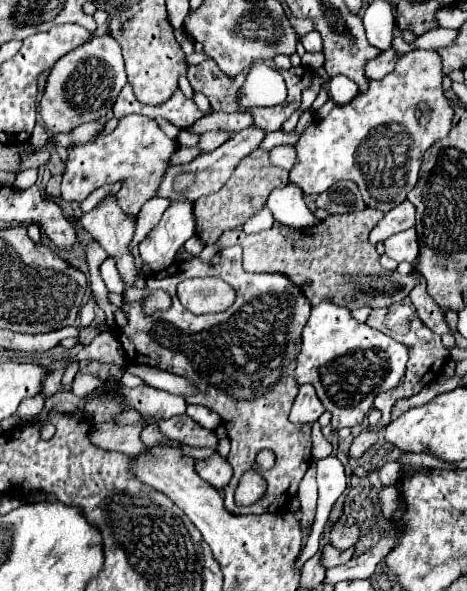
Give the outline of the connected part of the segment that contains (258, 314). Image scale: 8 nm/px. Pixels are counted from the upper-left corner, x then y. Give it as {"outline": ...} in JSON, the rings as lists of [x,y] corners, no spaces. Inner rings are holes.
{"outline":[[[239,245],[227,247],[215,253],[209,263],[199,259],[177,261],[171,267],[153,273],[147,279],[147,289],[125,289],[123,297],[129,303],[129,309],[125,311],[129,323],[117,331],[117,339],[125,349],[127,363],[151,365],[193,379],[193,383],[199,387],[199,395],[187,397],[187,403],[205,405],[221,415],[223,427],[231,439],[231,453],[227,461],[233,467],[233,477],[229,485],[223,487],[223,497],[225,509],[235,515],[283,511],[285,503],[297,493],[299,481],[311,463],[311,425],[293,425],[289,421],[289,405],[285,405],[285,415],[273,417],[271,413],[281,413],[281,405],[273,387],[261,385],[263,381],[297,381],[297,353],[301,349],[301,331],[309,319],[311,303],[303,295],[301,287],[293,285],[289,277],[275,273],[247,273],[241,257],[243,251]],[[209,275],[229,283],[235,289],[237,299],[223,313],[193,315],[179,303],[175,293],[177,283],[187,277]],[[157,289],[171,295],[171,307],[145,315],[143,297]],[[249,389],[255,391],[253,397],[245,397]],[[261,449],[271,449],[275,453],[275,465],[271,471],[263,471],[255,465],[255,455]],[[245,471],[255,471],[267,481],[265,495],[247,507],[235,503],[235,489]]]}

